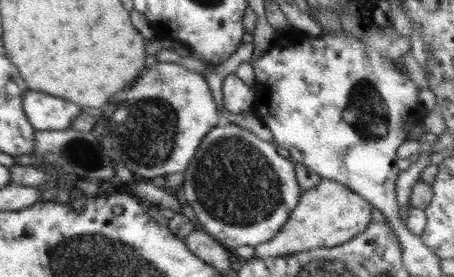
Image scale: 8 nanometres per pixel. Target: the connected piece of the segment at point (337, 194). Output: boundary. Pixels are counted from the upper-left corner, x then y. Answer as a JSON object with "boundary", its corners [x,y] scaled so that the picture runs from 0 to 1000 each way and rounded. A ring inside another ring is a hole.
{"boundary":[[[705,646],[698,671],[663,693],[656,736],[641,758],[630,809],[604,859],[559,892],[559,931],[639,924],[667,903],[727,895],[789,852],[817,805],[822,747],[793,700],[740,653]]]}

